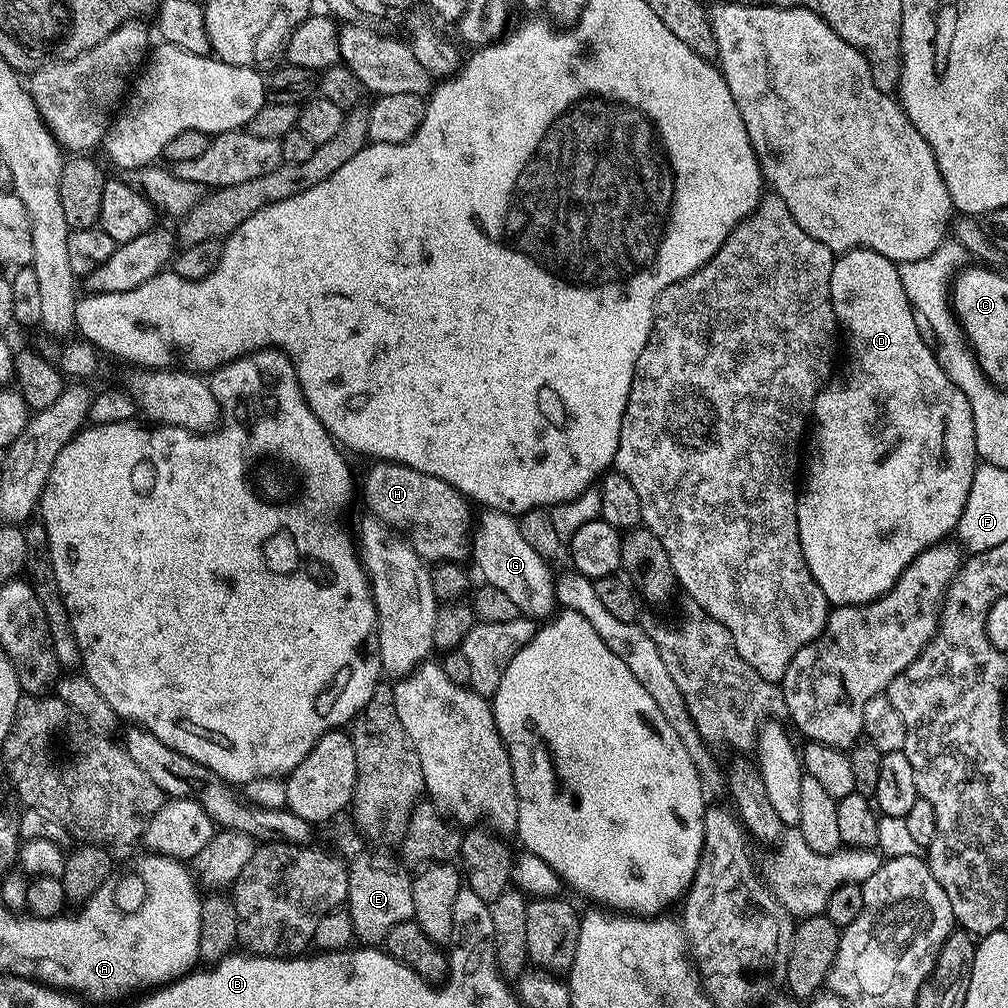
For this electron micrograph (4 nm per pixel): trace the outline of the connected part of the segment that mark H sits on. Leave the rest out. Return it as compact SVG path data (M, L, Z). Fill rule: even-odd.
M378 460L369 465L364 484L362 480L362 492L364 488L364 500L371 515L399 532L425 562L469 559L474 512L457 488L442 482L442 478L422 474L422 470L396 464L393 460Z

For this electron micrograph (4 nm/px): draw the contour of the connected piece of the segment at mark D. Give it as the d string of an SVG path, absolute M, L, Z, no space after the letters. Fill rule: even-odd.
M849 248L847 252L841 252L833 259L832 269L830 270L830 302L832 309L836 315L836 322L841 333L848 335L848 361L844 364L844 373L840 377L829 379L824 385L823 390L816 395L814 405L814 424L816 420L816 429L811 429L810 440L812 436L812 461L808 464L808 473L803 473L802 483L798 488L796 498L796 521L798 522L798 542L802 546L802 558L806 562L806 566L810 570L810 574L814 578L814 582L818 582L818 590L822 590L822 594L826 594L829 605L832 606L851 606L853 604L868 604L872 600L877 600L880 596L885 596L887 592L896 584L896 579L902 574L902 570L906 570L906 566L910 566L910 562L914 562L914 558L918 558L918 554L922 554L930 546L940 543L941 540L947 540L955 533L958 522L962 518L962 510L966 506L966 494L970 494L970 482L974 482L974 470L978 463L976 454L976 443L974 442L974 418L970 410L970 402L966 398L966 394L962 394L962 390L958 390L958 386L954 386L954 382L950 382L950 378L942 370L942 366L938 362L933 345L924 341L924 336L920 333L922 329L921 321L918 319L914 306L910 302L910 298L906 298L906 286L902 286L902 278L897 261L886 258L882 254L878 254L869 248Z

